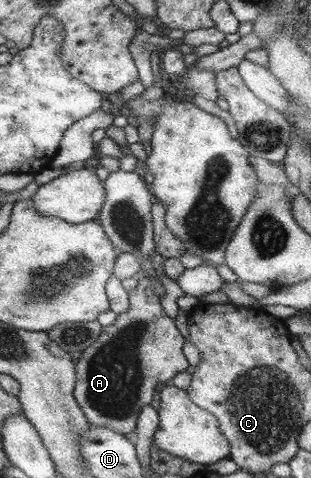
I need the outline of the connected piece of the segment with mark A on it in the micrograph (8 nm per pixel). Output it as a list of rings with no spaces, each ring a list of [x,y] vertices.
[[[139,274],[137,286],[128,291],[128,295],[129,310],[118,314],[112,325],[104,326],[102,337],[98,342],[88,348],[81,358],[76,359],[78,388],[75,393],[93,426],[111,427],[120,433],[133,434],[141,409],[153,402],[153,396],[164,383],[187,370],[189,364],[181,352],[185,340],[175,328],[173,318],[169,318],[163,312],[161,297],[154,291],[150,280]]]

